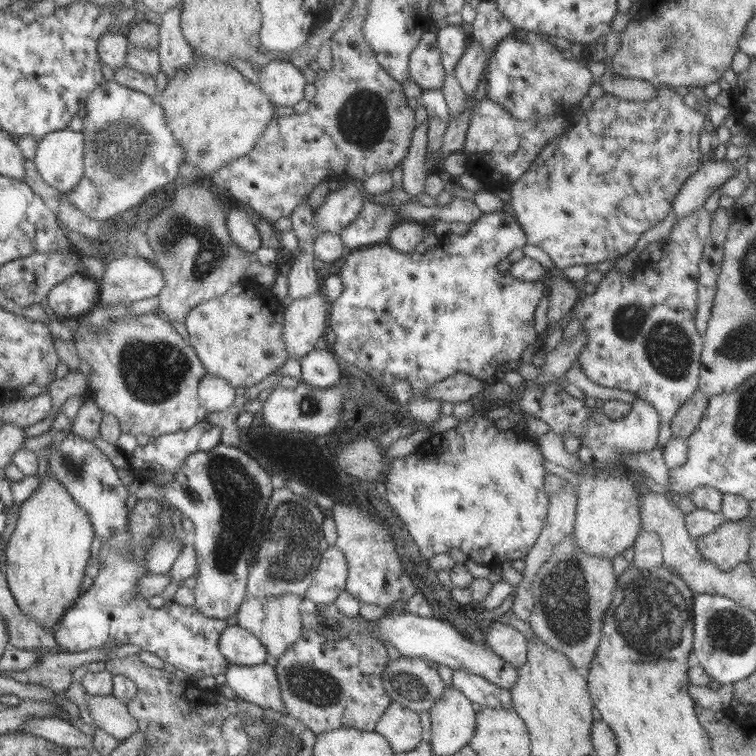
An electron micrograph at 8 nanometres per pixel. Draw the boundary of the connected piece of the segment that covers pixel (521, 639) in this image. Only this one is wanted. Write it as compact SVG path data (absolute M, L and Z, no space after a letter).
M496 621L488 629L486 642L496 654L517 669L526 664L529 642L526 636L512 625Z

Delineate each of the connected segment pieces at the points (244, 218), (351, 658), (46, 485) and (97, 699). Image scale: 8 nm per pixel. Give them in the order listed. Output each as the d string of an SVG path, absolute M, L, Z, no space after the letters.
M241 206L240 210L232 210L228 214L228 231L235 245L256 254L256 250L261 246L261 236L252 214L253 212L244 206Z
M303 629L302 636L279 656L275 666L285 714L302 721L314 734L336 729L374 731L380 717L393 702L382 684L382 671L389 662L386 647L368 633L329 641L314 630Z
M52 475L40 480L41 485L32 496L21 504L17 525L6 543L6 564L2 568L7 577L9 589L16 599L19 609L35 620L44 630L53 632L61 623L67 610L74 606L83 593L82 578L86 575L88 560L91 558L90 545L95 530L88 513L74 503L70 493Z
M86 694L88 710L97 728L105 730L116 740L125 740L139 730L138 721L129 713L126 705L114 695Z

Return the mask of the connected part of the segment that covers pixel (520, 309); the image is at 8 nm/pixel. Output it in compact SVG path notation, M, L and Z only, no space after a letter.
M502 210L482 213L478 221L470 224L468 232L464 235L448 233L439 237L439 239L440 241L436 245L428 246L427 251L423 254L418 251L410 253L398 252L389 244L369 245L368 247L358 248L346 253L346 262L339 272L340 278L343 280L344 288L340 298L329 303L330 311L329 320L327 321L328 329L333 330L337 336L335 345L330 349L336 353L336 356L340 356L344 362L354 364L356 368L364 370L378 384L391 386L400 382L400 380L407 380L411 384L412 389L406 408L414 419L427 425L430 434L432 434L432 424L436 423L443 415L440 412L442 401L427 397L427 390L437 382L448 378L451 374L457 373L458 371L467 372L480 380L491 381L498 376L498 372L500 372L500 368L505 362L514 365L516 362L520 362L524 350L528 346L534 346L533 344L536 342L535 312L538 303L545 297L544 284L542 282L533 284L532 282L516 280L511 278L508 272L500 272L496 268L498 262L504 260L512 250L523 248L527 244L524 230L520 227L517 219L508 212Z

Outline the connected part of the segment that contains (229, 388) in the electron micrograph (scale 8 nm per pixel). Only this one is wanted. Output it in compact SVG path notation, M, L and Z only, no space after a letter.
M207 374L198 387L201 405L210 412L222 412L230 408L236 400L236 389L226 380L212 374Z

